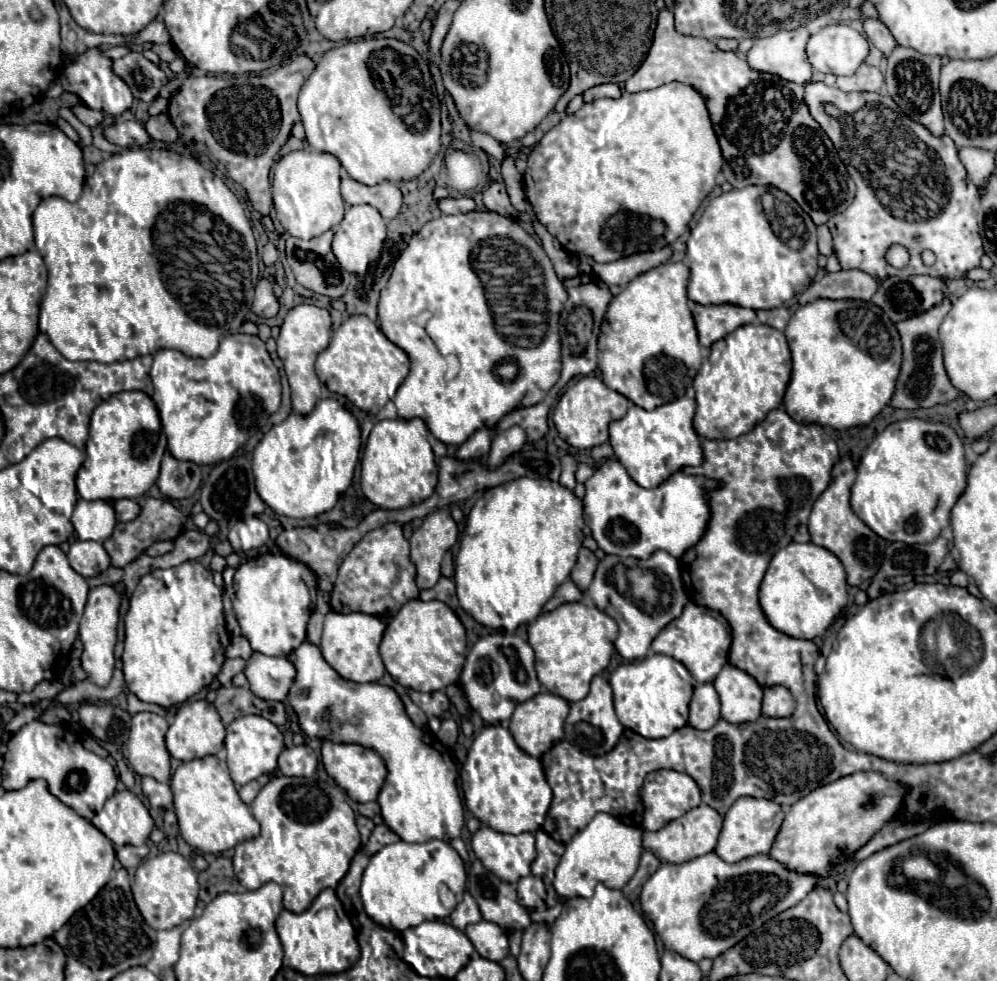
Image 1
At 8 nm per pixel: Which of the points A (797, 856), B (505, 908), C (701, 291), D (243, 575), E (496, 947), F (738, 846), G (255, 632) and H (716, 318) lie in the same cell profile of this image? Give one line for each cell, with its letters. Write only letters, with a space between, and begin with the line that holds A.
A
B
C
D G
E
F
H

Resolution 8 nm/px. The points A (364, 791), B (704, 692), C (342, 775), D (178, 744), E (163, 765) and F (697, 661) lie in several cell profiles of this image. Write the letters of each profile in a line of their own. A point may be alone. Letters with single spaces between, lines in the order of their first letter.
A C
B
D
E
F

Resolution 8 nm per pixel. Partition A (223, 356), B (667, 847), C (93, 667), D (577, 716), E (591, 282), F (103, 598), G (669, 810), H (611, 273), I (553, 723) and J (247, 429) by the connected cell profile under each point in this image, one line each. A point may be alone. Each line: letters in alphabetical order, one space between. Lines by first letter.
A J
B
C F
D
E
G
H
I

